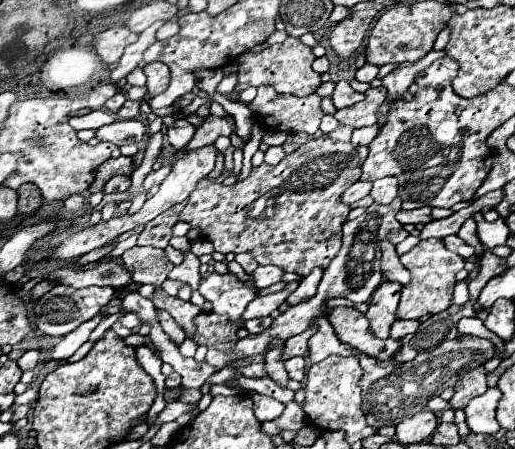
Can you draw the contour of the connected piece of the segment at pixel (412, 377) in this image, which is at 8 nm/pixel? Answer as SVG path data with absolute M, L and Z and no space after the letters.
M457 334L455 338L441 342L437 348L421 352L415 360L399 364L399 366L383 368L377 364L375 358L355 352L361 368L365 370L361 388L363 388L363 412L367 416L367 422L373 428L399 424L403 418L423 410L433 396L439 396L445 388L455 386L465 372L485 364L495 354L497 354L497 346L491 340L477 338L471 334Z

